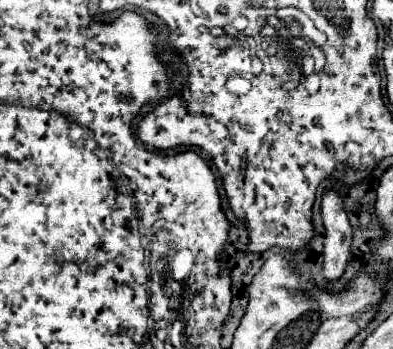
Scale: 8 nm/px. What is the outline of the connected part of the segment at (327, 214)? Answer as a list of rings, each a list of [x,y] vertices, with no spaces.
[[[325,190],[323,202],[321,202],[321,214],[325,224],[325,250],[323,250],[323,274],[327,280],[337,280],[347,260],[351,258],[351,240],[353,240],[353,228],[349,224],[343,198],[335,190]]]

